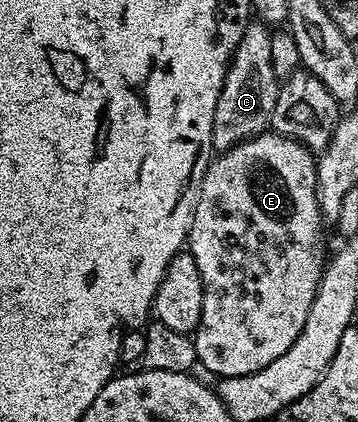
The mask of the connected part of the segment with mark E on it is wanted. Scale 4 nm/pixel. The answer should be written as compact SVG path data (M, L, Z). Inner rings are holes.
M265 131L236 146L232 146L226 152L219 152L211 160L204 179L200 183L198 202L196 203L194 218L190 224L190 236L188 238L188 252L196 259L196 267L200 267L200 279L204 287L202 324L198 326L192 337L199 366L203 365L208 372L215 373L215 378L218 379L248 375L260 371L260 367L268 367L268 363L272 363L272 359L280 359L280 355L284 355L284 351L288 351L288 347L292 347L292 343L296 343L296 335L300 335L300 331L308 319L312 299L316 299L316 291L322 278L324 268L322 225L324 226L324 218L322 212L318 209L318 166L316 157L299 141L294 141L291 137L283 137L280 133Z

